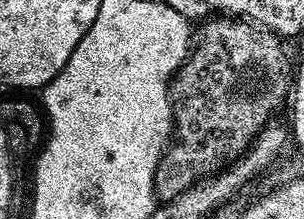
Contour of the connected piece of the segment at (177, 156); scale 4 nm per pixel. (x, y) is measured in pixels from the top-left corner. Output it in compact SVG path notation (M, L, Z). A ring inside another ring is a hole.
M226 16L212 17L202 26L203 35L200 38L198 35L187 61L171 79L173 133L155 173L155 197L160 203L181 196L193 184L212 177L224 164L238 158L251 145L255 135L268 125L270 118L267 117L283 98L283 69L287 66L287 54L278 34Z

